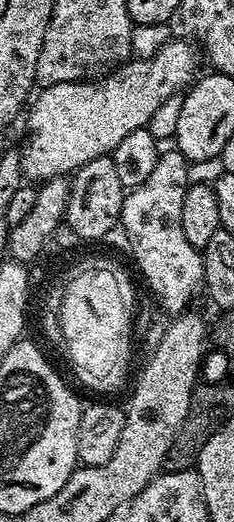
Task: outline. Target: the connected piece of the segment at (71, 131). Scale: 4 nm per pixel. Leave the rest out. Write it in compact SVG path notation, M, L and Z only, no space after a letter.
M171 38L154 56L131 58L101 79L84 83L61 83L41 88L33 96L28 114L25 116L26 144L20 147L23 176L27 180L38 179L37 181L69 176L88 161L113 153L116 145L120 145L120 141L124 141L128 133L136 133L136 129L146 127L150 118L169 98L185 92L195 82L194 70L198 67L198 59L200 63L200 55L193 42L182 39Z

